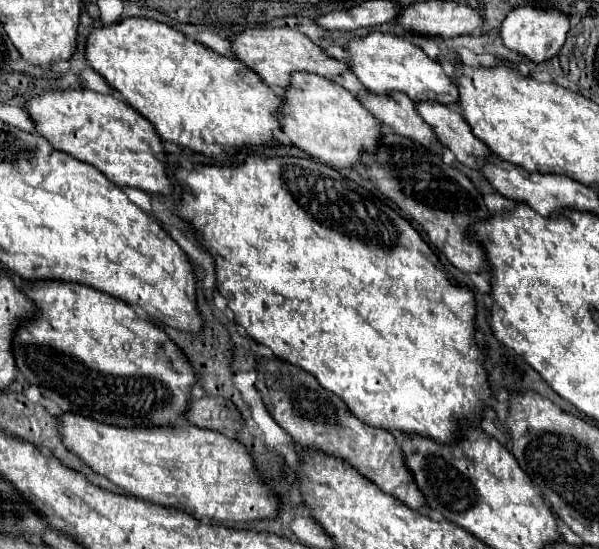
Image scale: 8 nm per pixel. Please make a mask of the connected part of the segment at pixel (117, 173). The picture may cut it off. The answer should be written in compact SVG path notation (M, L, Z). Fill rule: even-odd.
M85 88L47 90L39 96L29 98L23 106L25 106L31 122L35 124L35 130L43 138L47 138L55 150L65 152L81 162L95 166L113 184L135 186L139 190L151 192L151 194L169 194L171 192L171 182L167 180L167 174L165 174L165 150L161 146L161 138L157 136L155 128L149 122L145 122L145 118L139 112L129 108L129 104L125 106L125 102L121 98L117 98L115 94L97 94L97 92L91 92Z

